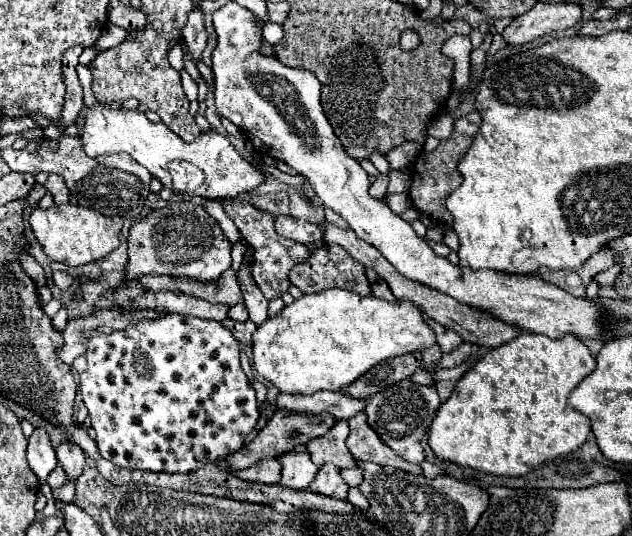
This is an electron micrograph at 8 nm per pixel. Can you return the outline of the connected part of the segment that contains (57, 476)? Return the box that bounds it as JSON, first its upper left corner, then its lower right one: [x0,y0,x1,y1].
[46,464,66,488]

